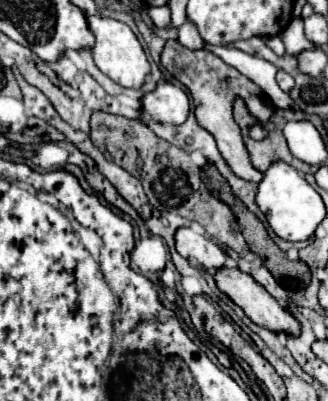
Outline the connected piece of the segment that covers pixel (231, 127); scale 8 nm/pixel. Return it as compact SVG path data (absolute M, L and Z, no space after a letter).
M168 40L162 52L162 66L174 76L178 78L190 92L194 98L194 114L198 118L198 124L202 128L206 128L218 144L220 154L224 156L224 160L228 162L228 166L232 168L232 172L236 176L240 176L242 180L250 180L250 182L260 182L264 178L264 174L260 170L256 170L250 162L248 156L248 148L242 140L242 130L238 126L238 122L234 120L232 108L234 108L234 100L242 98L250 110L250 114L260 122L260 124L268 124L270 116L272 116L272 106L266 104L264 100L264 92L246 76L242 76L236 68L228 66L226 62L222 62L216 54L206 52L206 50L190 50L184 48L182 44L178 44L176 40Z

